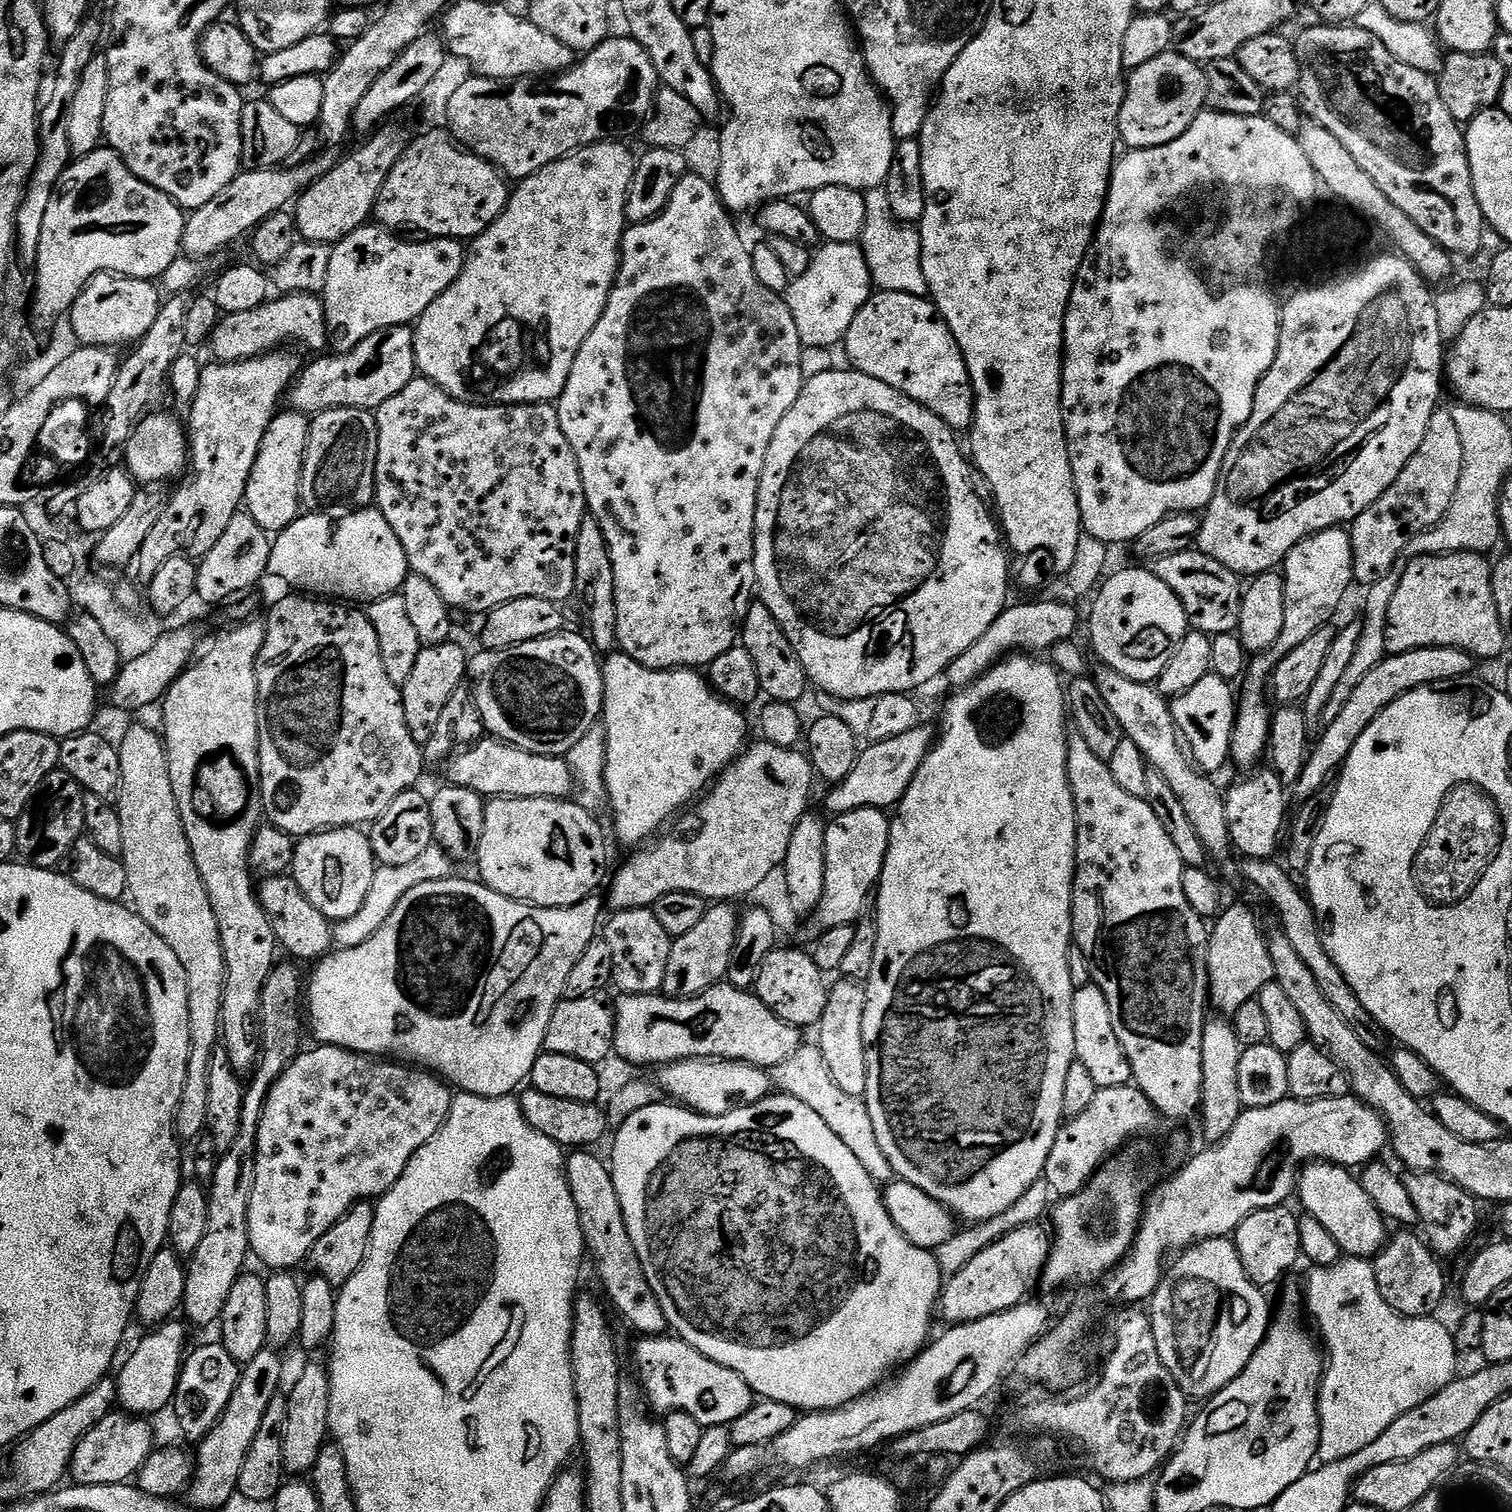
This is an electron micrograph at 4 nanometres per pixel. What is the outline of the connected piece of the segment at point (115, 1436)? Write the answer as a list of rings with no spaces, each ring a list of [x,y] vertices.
[[[113,1410],[108,1413],[74,1450],[70,1476],[78,1484],[122,1484],[131,1481],[154,1451],[152,1428],[145,1417],[128,1410]]]

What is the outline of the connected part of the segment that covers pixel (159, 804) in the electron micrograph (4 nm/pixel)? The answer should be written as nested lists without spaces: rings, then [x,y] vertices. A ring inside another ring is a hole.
[[[136,724],[124,736],[124,741],[119,741],[120,761],[122,762],[122,782],[120,783],[120,795],[118,797],[118,811],[120,821],[122,822],[122,842],[124,843],[124,851],[122,859],[126,870],[128,871],[128,891],[130,893],[131,903],[134,905],[135,911],[150,925],[157,934],[168,943],[170,950],[174,950],[174,954],[178,954],[178,958],[182,962],[182,966],[186,970],[186,978],[188,979],[188,1001],[190,1002],[190,1042],[192,1049],[190,1050],[190,1062],[188,1063],[188,1073],[186,1074],[186,1082],[182,1090],[182,1098],[180,1106],[176,1110],[174,1117],[174,1131],[181,1141],[196,1140],[200,1135],[205,1135],[208,1127],[208,1107],[210,1106],[210,1058],[215,1054],[218,1045],[222,1040],[222,1029],[220,1027],[220,1015],[222,1014],[222,998],[224,997],[224,975],[226,974],[226,962],[224,961],[224,951],[222,950],[222,942],[220,941],[220,931],[218,930],[218,918],[212,909],[212,899],[208,897],[208,891],[204,885],[204,880],[200,877],[200,871],[196,865],[196,859],[192,857],[192,847],[188,841],[188,835],[184,829],[184,823],[180,817],[178,810],[178,802],[174,794],[174,786],[170,780],[170,766],[168,765],[168,749],[165,741],[162,739],[161,733],[156,732],[152,728],[147,728],[144,724]]]

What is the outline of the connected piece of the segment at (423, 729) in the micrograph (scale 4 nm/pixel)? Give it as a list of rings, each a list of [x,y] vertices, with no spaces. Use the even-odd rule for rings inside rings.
[[[457,642],[447,644],[430,644],[421,647],[418,662],[410,678],[402,685],[404,709],[406,710],[406,726],[416,743],[423,746],[434,734],[438,726],[438,718],[442,718],[442,710],[450,702],[450,696],[465,683],[470,672],[470,656]]]

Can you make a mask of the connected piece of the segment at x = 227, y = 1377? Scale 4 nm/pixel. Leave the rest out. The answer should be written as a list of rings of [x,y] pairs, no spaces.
[[[223,1343],[204,1344],[197,1352],[187,1353],[184,1366],[180,1369],[175,1403],[184,1407],[184,1413],[180,1416],[180,1428],[193,1442],[203,1440],[204,1435],[219,1422],[238,1386],[241,1371],[241,1365]]]

